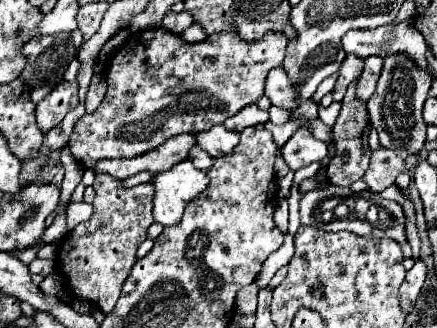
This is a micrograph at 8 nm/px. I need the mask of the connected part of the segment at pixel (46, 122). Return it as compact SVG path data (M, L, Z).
M63 80L37 104L35 116L37 116L37 126L41 132L57 126L57 122L61 122L65 114L77 106L79 102L77 92L79 92L77 80L73 82Z

